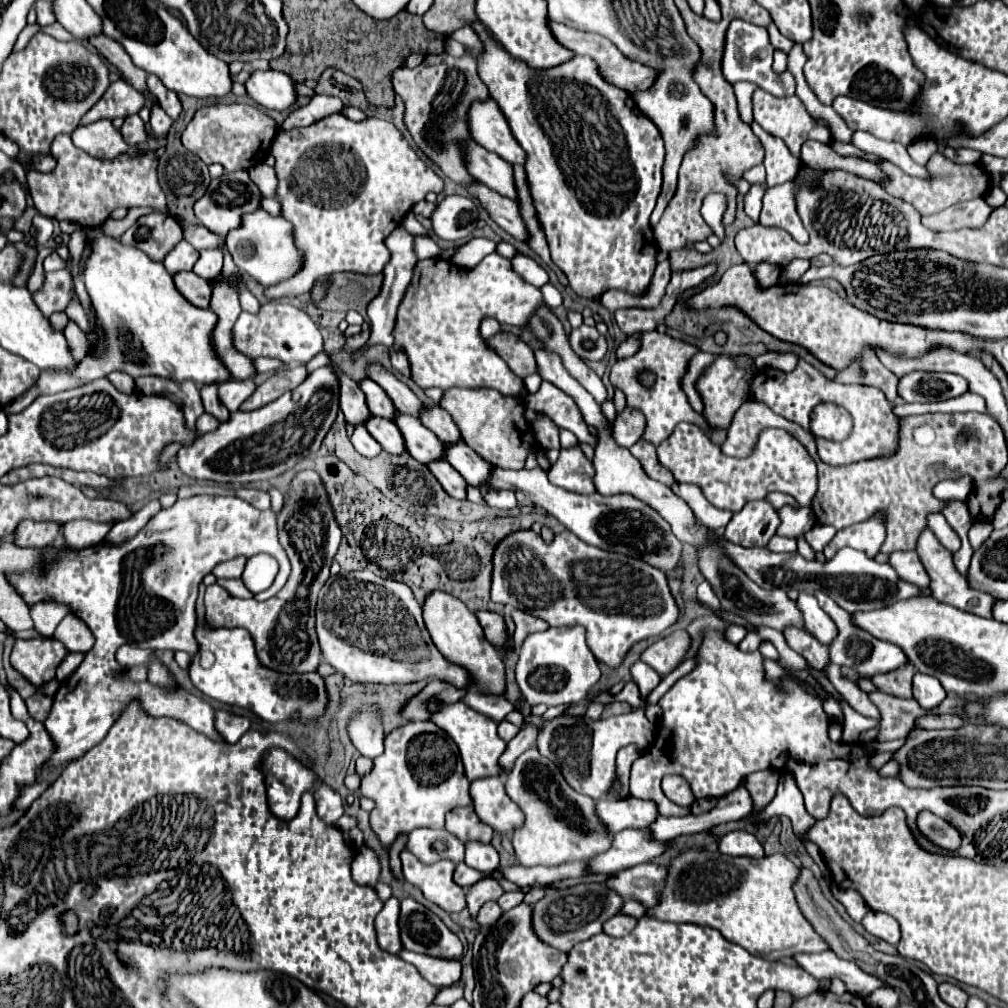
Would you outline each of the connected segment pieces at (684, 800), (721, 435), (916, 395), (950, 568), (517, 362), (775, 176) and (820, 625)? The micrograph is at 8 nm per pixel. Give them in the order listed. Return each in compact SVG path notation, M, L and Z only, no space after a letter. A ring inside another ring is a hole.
M671 775L663 779L663 793L675 801L677 805L691 805L693 803L693 793L687 785L687 781L679 775Z
M647 331L647 333L641 333L639 351L631 357L617 359L617 363L611 367L611 373L609 373L611 385L625 393L629 409L637 409L645 417L645 431L641 435L643 441L659 445L675 429L675 425L681 423L681 421L695 423L697 427L701 427L711 437L711 441L715 445L721 445L727 439L727 429L711 427L701 413L693 411L693 407L689 405L689 401L685 397L685 391L681 387L681 381L687 373L689 359L695 353L699 353L699 347L695 347L695 345L683 341L683 339L673 339L673 337L669 337L665 333L659 333L659 331ZM643 371L655 373L655 383L651 387L645 387L639 381Z
M913 371L899 381L899 395L907 403L929 403L929 401L945 401L967 391L969 383L961 375L953 373L923 373Z
M927 531L923 533L923 537L919 537L919 545L917 545L917 553L931 577L931 595L943 603L949 603L949 605L955 605L963 611L969 611L969 613L975 613L979 617L991 617L991 605L993 605L993 597L989 593L983 593L983 591L977 591L969 585L969 581L955 569L953 565L953 559L951 559L951 551L947 551L939 541L937 537L933 535L933 531Z
M503 331L503 333L487 339L487 343L489 343L489 347L493 347L493 349L505 359L505 363L507 363L521 379L525 379L527 375L539 371L533 351L531 351L517 335Z
M753 121L751 129L761 139L763 147L765 147L765 169L767 169L765 181L767 181L767 185L773 187L773 185L791 181L801 167L799 159L787 149L783 139L767 133L763 127L759 127L759 123Z
M811 593L799 595L799 609L803 609L805 617L805 629L825 647L829 647L837 637L837 625L831 621L831 617L817 605L815 597Z

